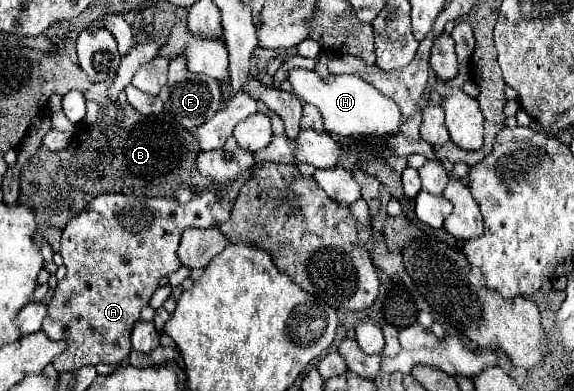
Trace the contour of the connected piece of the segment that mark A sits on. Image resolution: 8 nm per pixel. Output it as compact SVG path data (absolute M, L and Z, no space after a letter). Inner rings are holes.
M209 189L201 191L191 199L191 203L181 205L177 199L161 197L127 197L121 193L97 195L87 209L73 217L61 237L61 257L67 267L65 279L57 283L55 295L51 299L47 317L43 321L43 331L49 339L65 339L67 349L53 359L59 373L79 371L83 365L119 365L131 353L129 335L135 319L139 319L141 309L149 303L151 295L159 287L159 279L179 269L177 247L183 229L187 227L217 227L227 221L231 213L229 205L223 205L219 195Z

